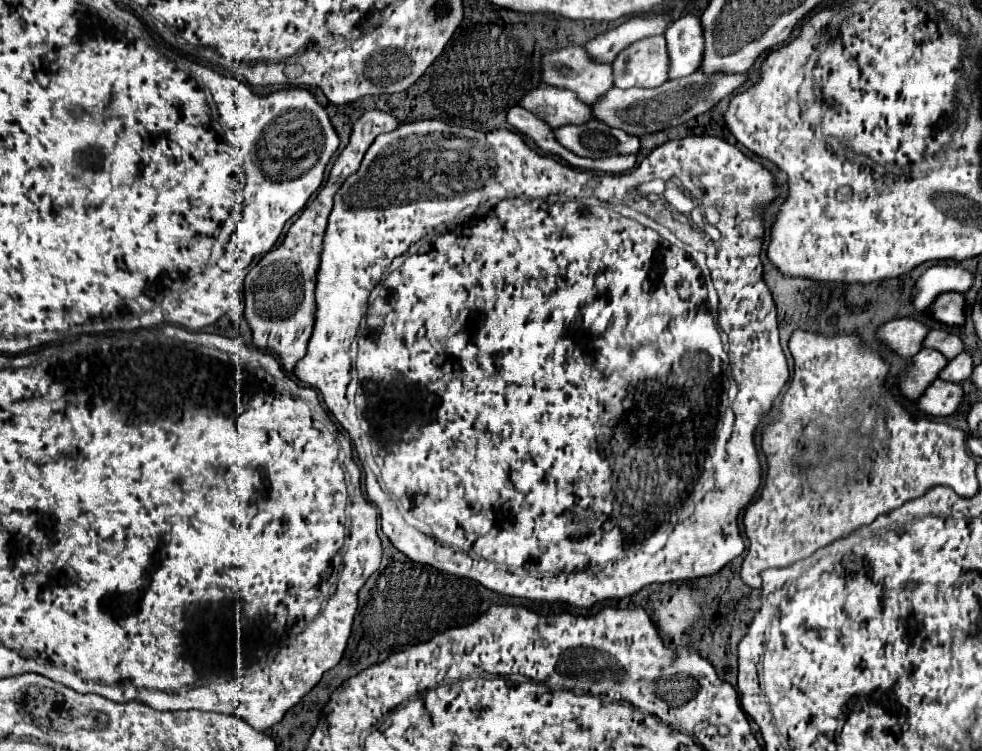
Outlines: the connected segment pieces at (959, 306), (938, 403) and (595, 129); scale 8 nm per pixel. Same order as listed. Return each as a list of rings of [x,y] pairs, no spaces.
[[[944,292],[934,300],[934,304],[928,308],[930,318],[936,322],[948,324],[948,326],[962,326],[964,324],[964,296],[958,292]]]
[[[934,380],[926,392],[916,400],[916,408],[930,416],[948,416],[952,414],[962,400],[962,388],[954,382]]]
[[[588,120],[580,126],[562,126],[554,130],[558,144],[586,158],[604,158],[612,154],[636,154],[640,138],[628,136],[624,130],[610,128],[604,122]]]

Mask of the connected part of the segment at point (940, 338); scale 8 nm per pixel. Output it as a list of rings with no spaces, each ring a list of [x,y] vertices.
[[[930,330],[926,334],[926,340],[922,342],[922,346],[926,348],[934,348],[938,352],[942,352],[946,358],[954,358],[956,354],[962,352],[962,342],[956,334],[948,334],[944,330]]]

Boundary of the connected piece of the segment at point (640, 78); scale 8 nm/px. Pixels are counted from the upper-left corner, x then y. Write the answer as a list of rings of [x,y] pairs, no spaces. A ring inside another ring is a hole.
[[[650,36],[630,44],[614,58],[612,70],[618,88],[656,88],[664,84],[668,72],[664,36]]]

